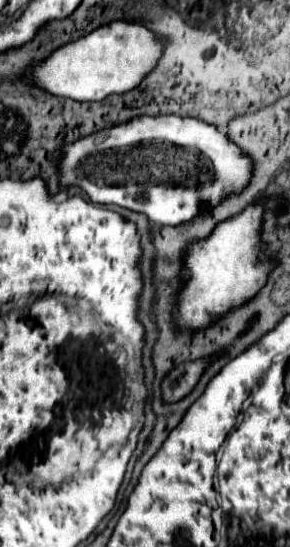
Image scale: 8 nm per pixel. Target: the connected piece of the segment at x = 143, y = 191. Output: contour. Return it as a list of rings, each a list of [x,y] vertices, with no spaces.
[[[140,116],[140,120],[132,120],[132,124],[120,124],[120,128],[108,128],[104,132],[96,132],[96,136],[88,136],[88,140],[78,140],[76,144],[68,144],[64,148],[64,160],[62,160],[62,186],[78,186],[82,188],[92,202],[96,204],[114,204],[122,206],[134,212],[142,212],[150,218],[152,224],[162,224],[162,226],[180,226],[186,222],[192,222],[200,214],[206,214],[218,206],[218,202],[226,200],[230,194],[240,194],[244,188],[248,188],[250,180],[254,176],[254,160],[222,130],[218,130],[214,124],[208,124],[200,118],[182,118],[182,116]]]

